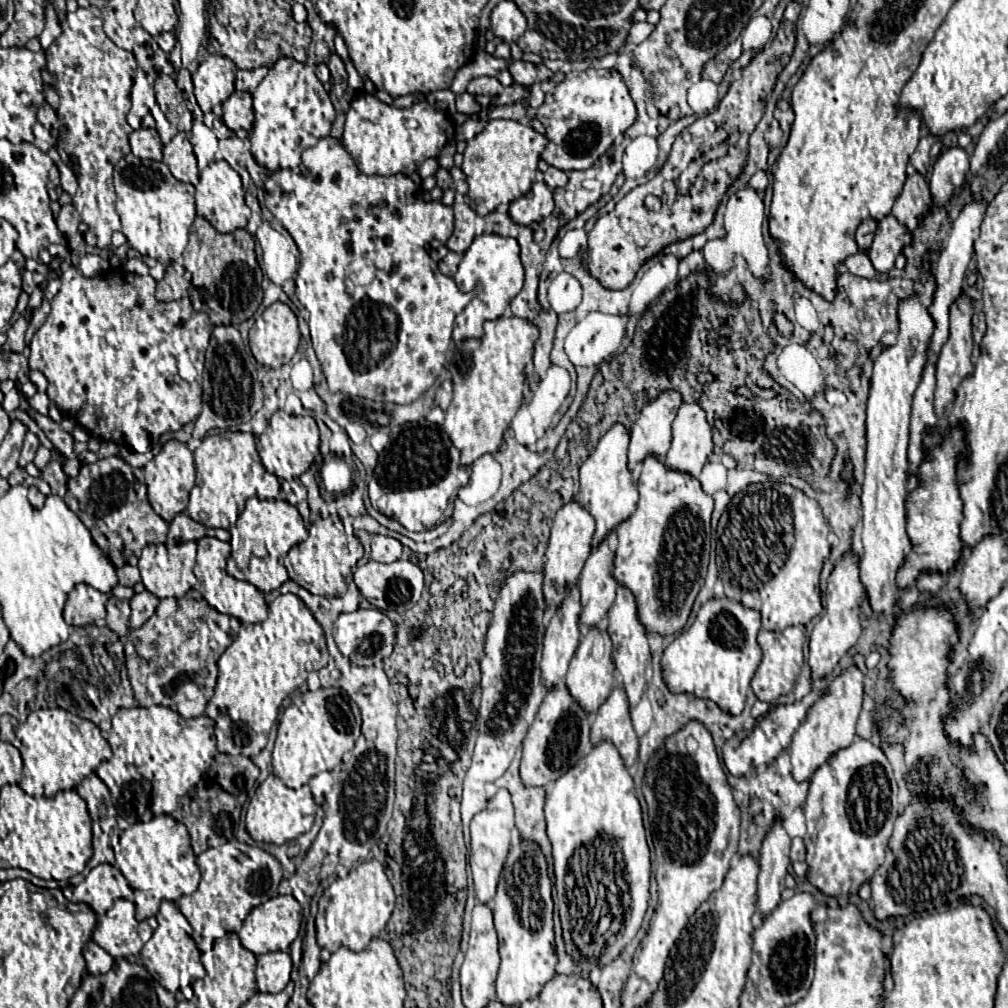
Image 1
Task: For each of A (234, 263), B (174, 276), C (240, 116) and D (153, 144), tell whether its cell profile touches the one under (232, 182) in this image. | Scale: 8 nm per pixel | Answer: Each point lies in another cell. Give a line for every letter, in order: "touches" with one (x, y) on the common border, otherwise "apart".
A: touches (216, 229)
B: apart
C: apart
D: apart

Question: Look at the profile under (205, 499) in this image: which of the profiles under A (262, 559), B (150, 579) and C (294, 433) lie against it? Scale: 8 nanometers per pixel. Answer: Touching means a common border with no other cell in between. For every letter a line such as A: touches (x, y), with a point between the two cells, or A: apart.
A: touches (246, 501)
B: apart
C: touches (261, 463)

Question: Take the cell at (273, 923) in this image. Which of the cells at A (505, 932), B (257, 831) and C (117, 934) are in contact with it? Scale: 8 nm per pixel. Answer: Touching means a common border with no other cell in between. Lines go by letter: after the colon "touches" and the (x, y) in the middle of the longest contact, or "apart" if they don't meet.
A: apart
B: apart
C: apart

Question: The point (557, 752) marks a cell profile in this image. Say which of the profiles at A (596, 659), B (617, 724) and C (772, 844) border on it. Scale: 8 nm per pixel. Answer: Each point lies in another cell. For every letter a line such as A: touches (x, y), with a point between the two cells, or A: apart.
A: touches (577, 700)
B: touches (590, 731)
C: apart

